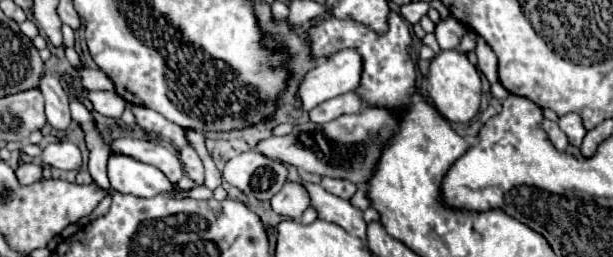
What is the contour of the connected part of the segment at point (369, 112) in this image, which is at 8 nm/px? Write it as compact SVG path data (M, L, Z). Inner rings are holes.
M363 108L357 114L339 116L327 124L313 124L313 122L299 124L293 128L289 136L265 138L253 150L261 152L271 160L293 164L295 168L303 168L319 176L345 178L351 180L353 184L365 184L375 170L381 150L395 134L397 122L399 118L383 108Z

